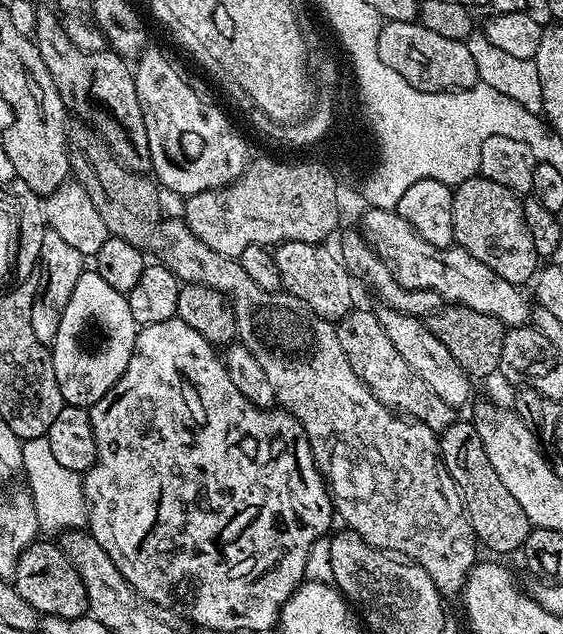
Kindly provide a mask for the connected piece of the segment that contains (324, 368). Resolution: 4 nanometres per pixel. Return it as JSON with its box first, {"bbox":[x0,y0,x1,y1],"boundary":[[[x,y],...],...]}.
{"bbox":[158,219,478,595],"boundary":[[[176,219],[176,221],[161,220],[158,230],[158,245],[159,241],[161,249],[159,260],[175,277],[179,277],[181,282],[189,285],[205,285],[228,298],[228,303],[232,307],[232,314],[236,320],[236,335],[239,344],[244,345],[250,351],[250,354],[254,355],[259,366],[262,367],[263,374],[266,375],[267,381],[270,382],[273,388],[275,404],[284,412],[295,415],[298,423],[302,423],[302,427],[306,431],[306,439],[310,439],[310,451],[314,455],[316,466],[320,468],[320,473],[324,476],[328,491],[332,495],[332,507],[335,516],[339,520],[341,517],[344,520],[343,524],[347,528],[353,529],[361,539],[373,545],[375,549],[382,549],[393,555],[399,555],[405,561],[411,561],[414,565],[422,566],[430,575],[430,579],[434,579],[436,589],[442,595],[448,595],[448,593],[459,594],[466,583],[468,572],[472,570],[473,565],[478,560],[478,554],[476,554],[478,542],[474,531],[470,527],[468,513],[464,510],[464,498],[460,496],[460,489],[454,483],[450,471],[444,469],[444,464],[440,458],[440,438],[438,434],[430,427],[426,427],[426,423],[411,420],[404,415],[397,415],[393,410],[386,408],[366,388],[364,381],[358,379],[354,367],[350,367],[350,359],[346,359],[346,351],[342,351],[342,343],[338,343],[336,325],[327,321],[324,317],[319,317],[314,311],[310,311],[310,307],[306,307],[306,303],[302,303],[302,299],[298,299],[292,293],[283,291],[262,291],[262,287],[258,287],[258,283],[254,283],[254,279],[250,279],[250,275],[246,275],[246,271],[242,271],[237,258],[218,255],[218,251],[214,251],[214,247],[206,247],[206,243],[202,243],[202,239],[198,239],[198,235],[194,235],[194,231],[190,231],[190,227],[183,219]]]}

